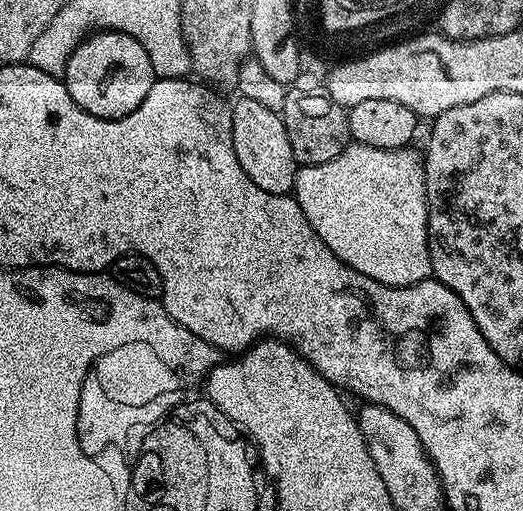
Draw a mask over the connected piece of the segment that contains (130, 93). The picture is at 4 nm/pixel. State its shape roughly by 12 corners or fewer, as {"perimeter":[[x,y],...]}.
{"perimeter":[[101,31],[78,43],[64,83],[101,120],[148,98],[152,62],[136,38]]}

